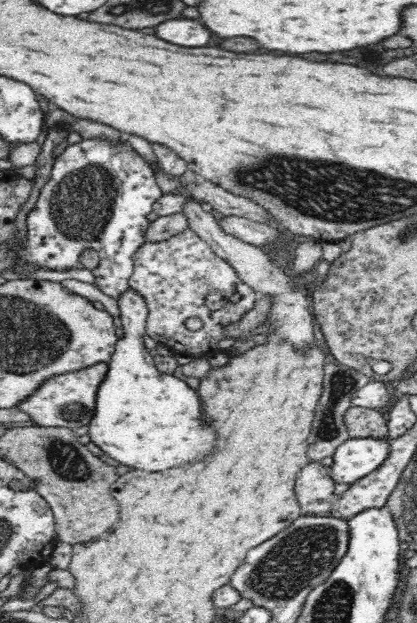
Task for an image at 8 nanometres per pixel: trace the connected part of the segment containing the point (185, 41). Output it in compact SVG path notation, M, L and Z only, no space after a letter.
M166 20L154 28L154 34L178 44L178 46L206 46L210 42L210 32L196 24L194 20Z

